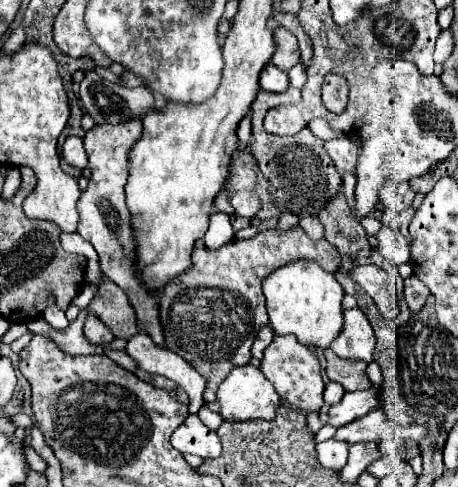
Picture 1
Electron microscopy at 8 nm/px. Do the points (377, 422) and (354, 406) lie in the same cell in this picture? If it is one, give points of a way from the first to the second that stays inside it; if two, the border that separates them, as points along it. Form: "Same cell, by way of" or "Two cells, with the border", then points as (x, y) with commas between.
Two cells, with the border (337, 429), (340, 426), (344, 426), (344, 424), (360, 419), (374, 408), (381, 407)

